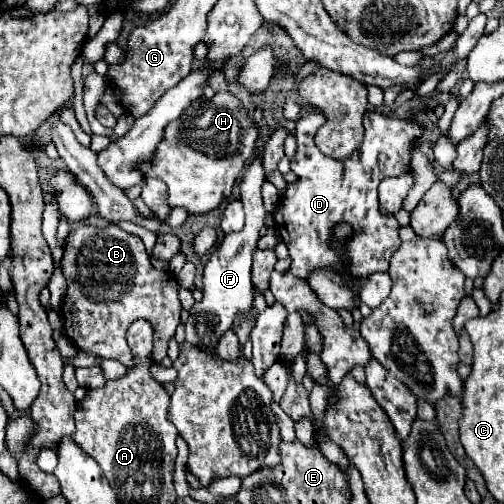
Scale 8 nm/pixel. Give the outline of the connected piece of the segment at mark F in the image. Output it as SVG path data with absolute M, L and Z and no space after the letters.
M257 156L249 164L239 184L241 202L245 208L245 226L241 232L225 234L223 242L211 252L211 258L205 264L205 272L203 272L203 300L189 310L189 318L185 322L187 342L195 344L197 348L215 348L223 332L231 328L235 314L239 310L249 310L253 304L255 286L251 282L251 256L253 256L253 250L257 248L259 230L265 224L265 208L263 208L263 198L261 198L263 182L265 182L263 164L261 164L261 158Z

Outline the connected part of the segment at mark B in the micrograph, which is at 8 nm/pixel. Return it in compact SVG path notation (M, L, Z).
M77 222L69 234L61 264L65 278L69 280L69 290L61 306L65 336L81 352L113 358L123 366L133 368L133 354L127 346L125 332L137 318L147 318L155 332L151 360L161 362L167 356L167 342L175 334L181 314L177 282L169 272L151 266L139 236L127 234L117 226L93 228Z

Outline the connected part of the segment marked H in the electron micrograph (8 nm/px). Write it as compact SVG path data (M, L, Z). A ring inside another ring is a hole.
M217 92L209 100L191 102L191 106L181 114L181 118L169 122L163 142L159 142L155 150L155 158L151 158L149 164L139 166L139 170L145 178L159 178L167 184L167 200L173 208L185 208L187 214L205 214L217 208L223 202L223 198L231 196L239 172L253 156L257 136L259 132L253 120L249 118L247 110L239 104L239 100L227 92Z

